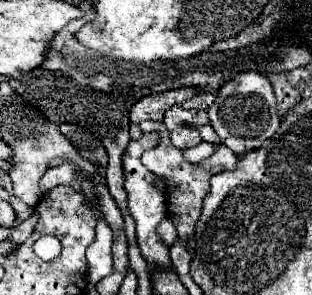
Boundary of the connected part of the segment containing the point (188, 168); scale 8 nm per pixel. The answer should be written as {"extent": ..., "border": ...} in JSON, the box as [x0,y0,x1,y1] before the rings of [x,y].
{"extent":[142,131,236,253],"border":[[[160,131],[160,145],[156,145],[156,149],[144,153],[142,163],[154,173],[154,175],[162,175],[168,181],[166,187],[166,203],[168,203],[168,217],[172,219],[172,223],[178,229],[178,237],[182,241],[188,243],[190,253],[192,251],[192,243],[194,243],[194,225],[200,219],[200,211],[202,211],[202,201],[204,197],[210,193],[210,177],[224,171],[224,169],[234,169],[236,167],[236,155],[226,147],[220,145],[218,137],[214,137],[214,141],[218,145],[218,149],[214,151],[214,155],[208,157],[208,161],[202,161],[198,165],[190,165],[186,163],[186,159],[182,159],[182,153],[170,143],[168,139],[168,131]]]}

